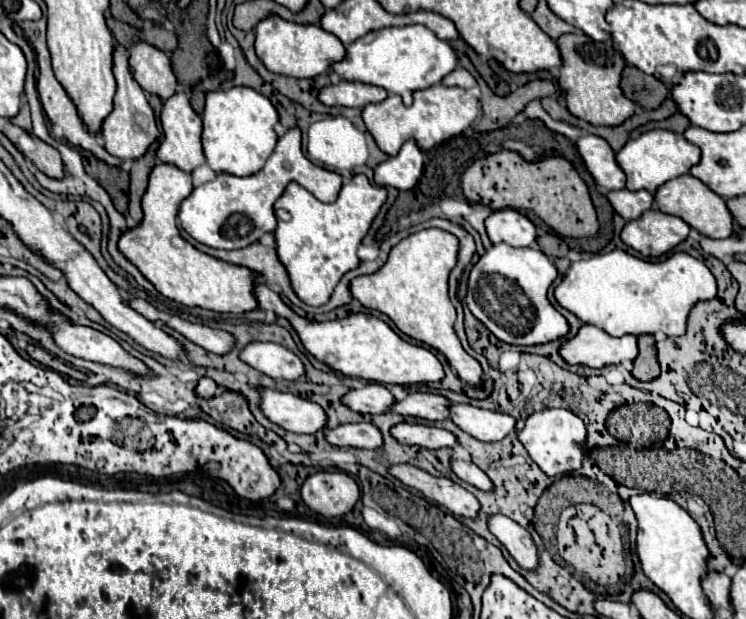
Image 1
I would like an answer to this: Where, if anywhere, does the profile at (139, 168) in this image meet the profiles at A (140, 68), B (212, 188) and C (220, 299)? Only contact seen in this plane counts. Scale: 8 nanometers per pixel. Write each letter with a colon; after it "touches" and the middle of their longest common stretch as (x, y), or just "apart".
A: apart
B: apart
C: touches (145, 191)

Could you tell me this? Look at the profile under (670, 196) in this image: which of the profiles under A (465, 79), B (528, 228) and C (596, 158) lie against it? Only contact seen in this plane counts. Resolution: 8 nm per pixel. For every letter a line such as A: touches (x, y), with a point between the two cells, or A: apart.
A: apart
B: apart
C: apart

